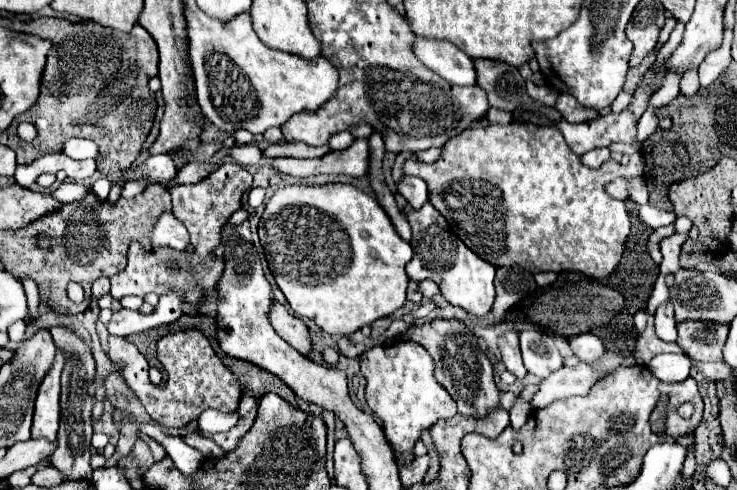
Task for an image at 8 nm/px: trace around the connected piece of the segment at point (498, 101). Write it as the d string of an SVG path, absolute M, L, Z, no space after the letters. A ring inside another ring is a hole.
M475 60L477 86L481 86L489 96L489 106L499 110L515 110L519 106L531 110L531 98L525 92L525 80L515 66L497 60Z

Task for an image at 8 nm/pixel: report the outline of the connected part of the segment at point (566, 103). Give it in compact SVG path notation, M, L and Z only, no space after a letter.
M561 94L555 102L555 110L561 112L561 116L567 120L567 122L587 122L587 120L593 120L597 118L599 114L595 110L585 110L583 106L577 104L577 100L569 94Z

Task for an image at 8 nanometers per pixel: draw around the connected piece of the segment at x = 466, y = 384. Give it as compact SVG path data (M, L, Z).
M433 320L423 326L409 328L403 340L415 340L435 360L435 376L447 388L451 398L457 402L459 414L467 418L485 418L499 408L499 390L493 382L493 368L483 350L477 344L477 336L457 320Z

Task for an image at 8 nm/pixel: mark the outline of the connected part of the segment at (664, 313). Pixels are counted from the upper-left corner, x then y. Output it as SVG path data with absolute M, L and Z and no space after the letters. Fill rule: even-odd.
M663 302L657 312L655 312L655 332L661 340L665 342L675 342L677 340L677 330L675 330L675 310L671 302Z

